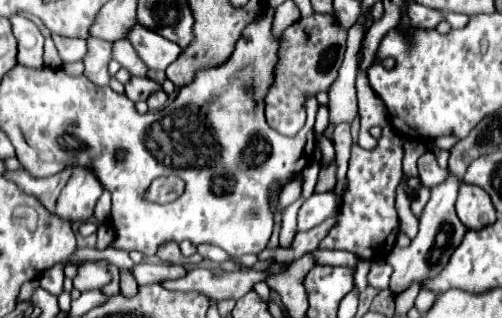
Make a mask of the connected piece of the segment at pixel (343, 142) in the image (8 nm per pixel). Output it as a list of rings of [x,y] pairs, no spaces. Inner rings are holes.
[[[350,125],[336,127],[334,147],[336,147],[336,181],[340,183],[346,179],[346,171],[348,171],[348,159],[350,159],[350,147],[352,147]]]

